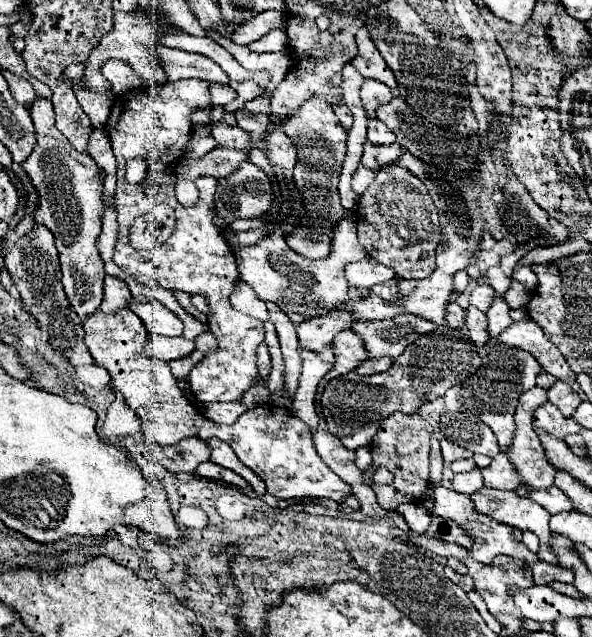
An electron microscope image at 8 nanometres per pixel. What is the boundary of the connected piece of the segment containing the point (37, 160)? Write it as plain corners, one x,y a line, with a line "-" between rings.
38,98
32,104
32,122
38,134
34,152
24,160
32,184
40,194
34,220
44,224
56,238
62,264
62,284
70,308
86,320
94,314
104,298
104,262
96,250
96,238
102,228
102,182
98,182
98,166
86,152
76,152
70,142
54,126
52,102

